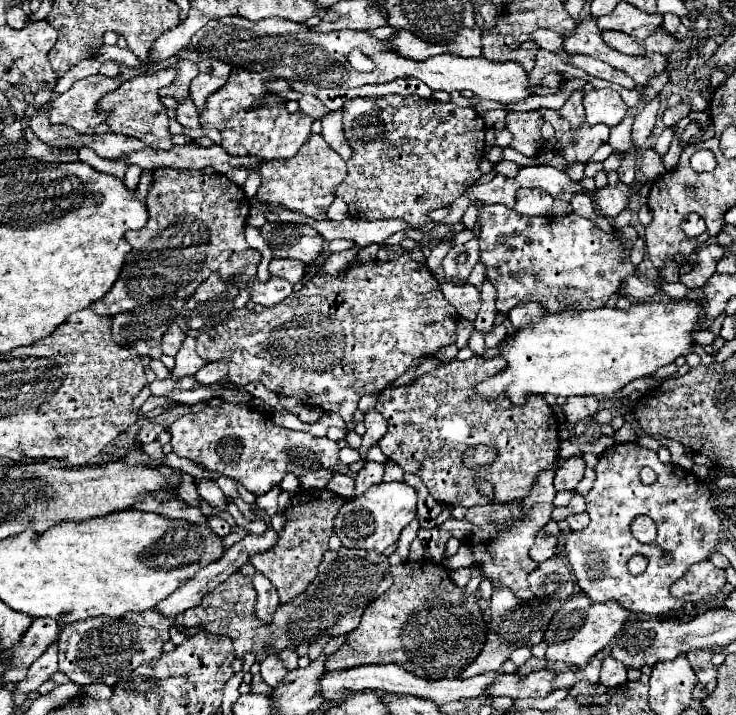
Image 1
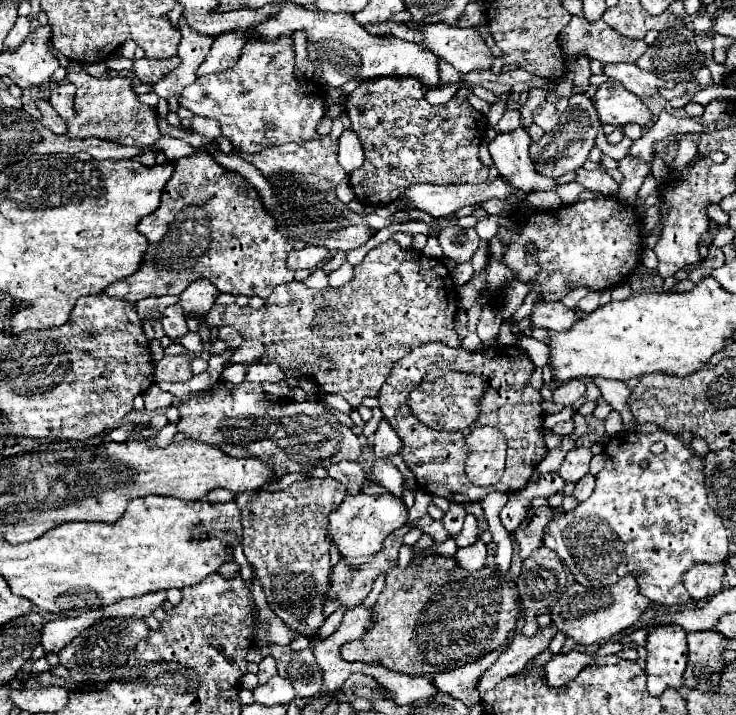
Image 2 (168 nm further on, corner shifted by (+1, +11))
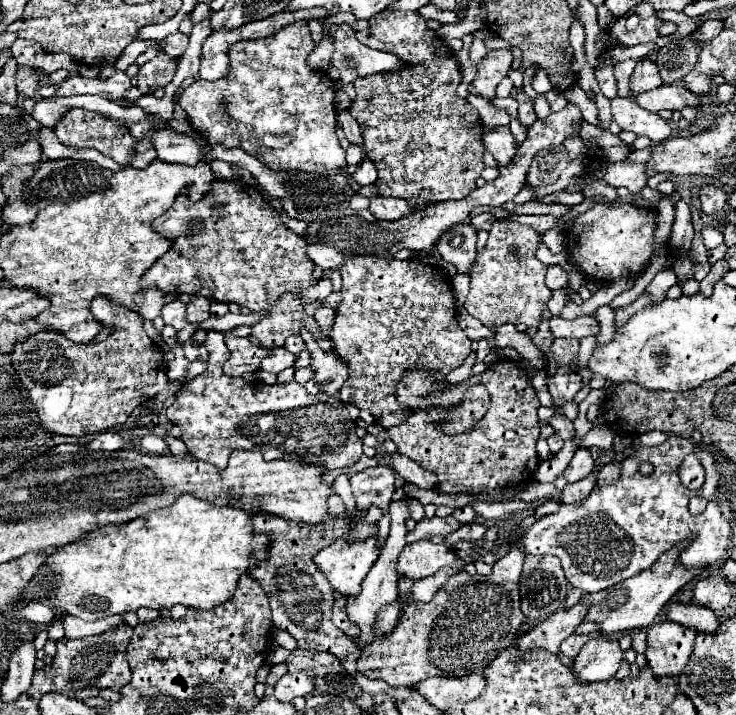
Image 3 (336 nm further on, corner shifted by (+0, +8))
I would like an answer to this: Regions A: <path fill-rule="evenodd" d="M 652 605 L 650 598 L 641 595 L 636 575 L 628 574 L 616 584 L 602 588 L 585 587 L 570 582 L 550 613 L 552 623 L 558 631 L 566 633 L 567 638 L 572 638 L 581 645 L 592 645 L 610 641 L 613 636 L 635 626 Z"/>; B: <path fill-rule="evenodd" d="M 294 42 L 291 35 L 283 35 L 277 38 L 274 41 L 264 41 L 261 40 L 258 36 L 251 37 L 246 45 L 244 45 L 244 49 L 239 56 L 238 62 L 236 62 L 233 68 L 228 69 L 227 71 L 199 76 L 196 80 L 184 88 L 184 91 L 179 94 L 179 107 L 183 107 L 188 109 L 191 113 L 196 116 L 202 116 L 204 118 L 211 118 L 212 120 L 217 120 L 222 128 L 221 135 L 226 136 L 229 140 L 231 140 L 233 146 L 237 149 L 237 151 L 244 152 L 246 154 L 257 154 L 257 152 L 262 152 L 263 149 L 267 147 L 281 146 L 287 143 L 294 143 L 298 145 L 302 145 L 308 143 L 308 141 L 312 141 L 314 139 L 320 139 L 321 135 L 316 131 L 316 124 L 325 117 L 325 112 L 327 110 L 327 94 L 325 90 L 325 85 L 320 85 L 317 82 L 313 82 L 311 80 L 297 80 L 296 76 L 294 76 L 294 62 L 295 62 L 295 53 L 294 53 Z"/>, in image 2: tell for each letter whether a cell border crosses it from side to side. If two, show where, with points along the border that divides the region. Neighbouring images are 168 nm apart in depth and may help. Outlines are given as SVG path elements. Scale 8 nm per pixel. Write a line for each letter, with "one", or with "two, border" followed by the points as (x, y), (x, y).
A: one
B: one

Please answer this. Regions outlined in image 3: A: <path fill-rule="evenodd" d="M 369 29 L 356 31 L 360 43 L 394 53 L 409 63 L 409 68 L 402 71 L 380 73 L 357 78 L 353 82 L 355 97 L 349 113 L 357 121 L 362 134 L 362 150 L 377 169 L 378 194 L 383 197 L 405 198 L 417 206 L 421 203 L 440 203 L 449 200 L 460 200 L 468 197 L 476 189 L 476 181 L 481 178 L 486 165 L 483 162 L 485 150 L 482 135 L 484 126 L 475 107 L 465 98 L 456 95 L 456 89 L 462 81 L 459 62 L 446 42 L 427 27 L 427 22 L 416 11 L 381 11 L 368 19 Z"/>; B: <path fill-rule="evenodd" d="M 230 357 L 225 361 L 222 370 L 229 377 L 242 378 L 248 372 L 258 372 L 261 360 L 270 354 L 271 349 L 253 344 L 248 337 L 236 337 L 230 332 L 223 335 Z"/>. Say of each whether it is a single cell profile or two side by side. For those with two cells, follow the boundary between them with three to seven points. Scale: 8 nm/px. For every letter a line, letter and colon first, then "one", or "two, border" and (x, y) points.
A: one
B: one

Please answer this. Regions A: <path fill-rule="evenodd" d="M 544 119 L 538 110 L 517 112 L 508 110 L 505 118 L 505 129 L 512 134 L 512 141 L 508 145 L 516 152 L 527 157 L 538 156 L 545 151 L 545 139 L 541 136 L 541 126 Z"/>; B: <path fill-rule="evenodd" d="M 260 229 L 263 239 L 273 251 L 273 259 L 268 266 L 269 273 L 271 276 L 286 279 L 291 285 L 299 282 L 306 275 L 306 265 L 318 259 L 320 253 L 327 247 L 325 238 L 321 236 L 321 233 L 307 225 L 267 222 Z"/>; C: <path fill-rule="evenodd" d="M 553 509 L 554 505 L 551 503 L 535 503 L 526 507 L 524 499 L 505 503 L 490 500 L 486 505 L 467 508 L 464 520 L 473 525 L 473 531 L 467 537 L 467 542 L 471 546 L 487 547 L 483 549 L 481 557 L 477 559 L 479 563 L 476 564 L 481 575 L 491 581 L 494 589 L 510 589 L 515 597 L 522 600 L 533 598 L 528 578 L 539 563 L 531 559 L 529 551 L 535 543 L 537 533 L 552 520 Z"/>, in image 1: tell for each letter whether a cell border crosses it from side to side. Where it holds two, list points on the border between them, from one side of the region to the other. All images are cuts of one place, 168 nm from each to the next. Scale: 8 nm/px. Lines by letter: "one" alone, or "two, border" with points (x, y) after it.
A: one
B: two, border (273, 258), (289, 257), (301, 260), (306, 264)
C: one

